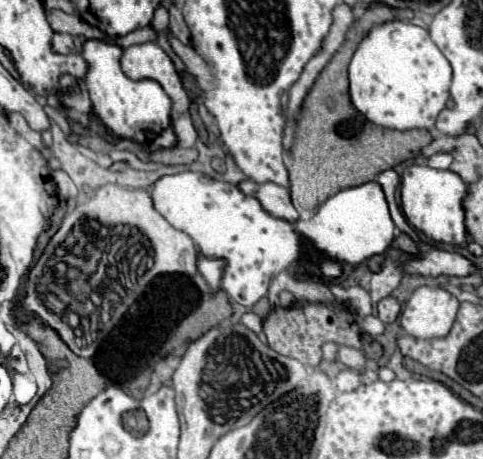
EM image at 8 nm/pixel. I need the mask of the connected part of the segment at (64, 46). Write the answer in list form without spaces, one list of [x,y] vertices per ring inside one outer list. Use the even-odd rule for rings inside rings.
[[[54,34],[52,36],[52,50],[58,54],[70,54],[74,50],[74,42],[70,34]]]

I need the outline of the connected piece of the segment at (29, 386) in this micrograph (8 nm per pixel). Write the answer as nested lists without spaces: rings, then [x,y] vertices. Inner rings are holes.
[[[24,374],[14,376],[14,402],[18,406],[26,406],[36,396],[36,382],[28,380]]]

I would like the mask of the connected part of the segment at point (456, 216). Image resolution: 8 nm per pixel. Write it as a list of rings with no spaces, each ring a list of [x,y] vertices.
[[[412,164],[402,174],[400,190],[402,190],[402,212],[416,230],[424,232],[434,242],[444,242],[444,244],[466,242],[464,210],[462,210],[466,184],[458,174],[454,174],[452,170],[434,170],[430,166]]]

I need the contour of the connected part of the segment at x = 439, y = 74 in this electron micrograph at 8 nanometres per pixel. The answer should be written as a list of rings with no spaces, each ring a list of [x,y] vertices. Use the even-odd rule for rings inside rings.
[[[392,20],[380,26],[374,26],[368,36],[360,42],[358,50],[350,62],[350,98],[354,106],[374,124],[394,130],[412,130],[412,128],[432,128],[436,124],[438,114],[446,108],[450,98],[450,80],[452,68],[444,58],[440,48],[430,40],[428,30],[406,24],[400,20]]]

